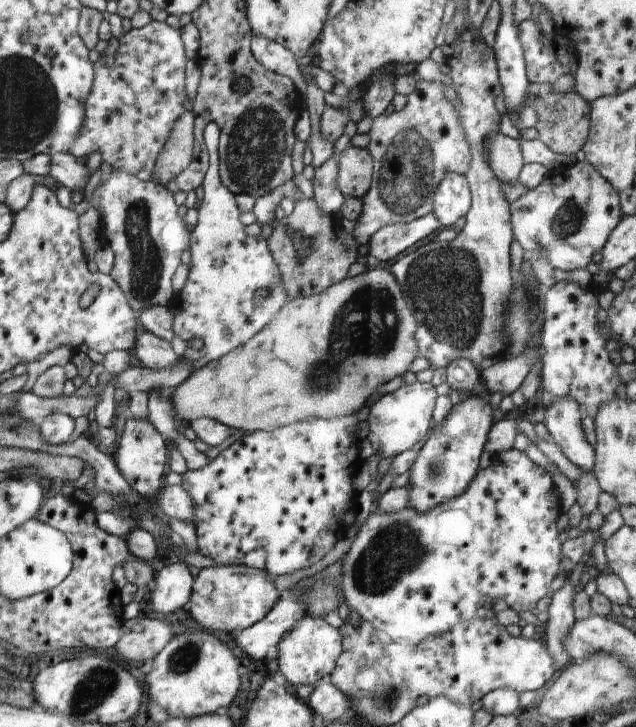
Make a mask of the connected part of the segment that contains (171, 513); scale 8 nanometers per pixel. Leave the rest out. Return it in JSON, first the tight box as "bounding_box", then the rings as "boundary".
{"bounding_box":[151,485,195,524],"boundary":[[[181,485],[165,486],[157,504],[151,509],[161,508],[166,516],[179,521],[191,521],[194,524],[195,510],[192,497]]]}

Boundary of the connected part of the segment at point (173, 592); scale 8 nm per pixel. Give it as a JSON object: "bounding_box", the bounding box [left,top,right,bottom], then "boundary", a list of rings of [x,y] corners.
{"bounding_box":[147,564,194,616],"boundary":[[[171,564],[156,572],[147,597],[156,612],[172,616],[172,612],[178,612],[178,608],[191,600],[194,584],[184,564]]]}

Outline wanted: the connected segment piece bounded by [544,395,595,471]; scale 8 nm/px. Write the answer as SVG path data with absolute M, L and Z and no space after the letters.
M570 396L552 401L545 410L545 425L564 456L582 471L592 471L595 448L587 441L579 404Z

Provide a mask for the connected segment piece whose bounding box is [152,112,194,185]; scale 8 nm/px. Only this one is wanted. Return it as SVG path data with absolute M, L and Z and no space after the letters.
M192 112L184 113L178 119L170 140L155 162L152 180L165 185L190 166L194 146L193 122Z

